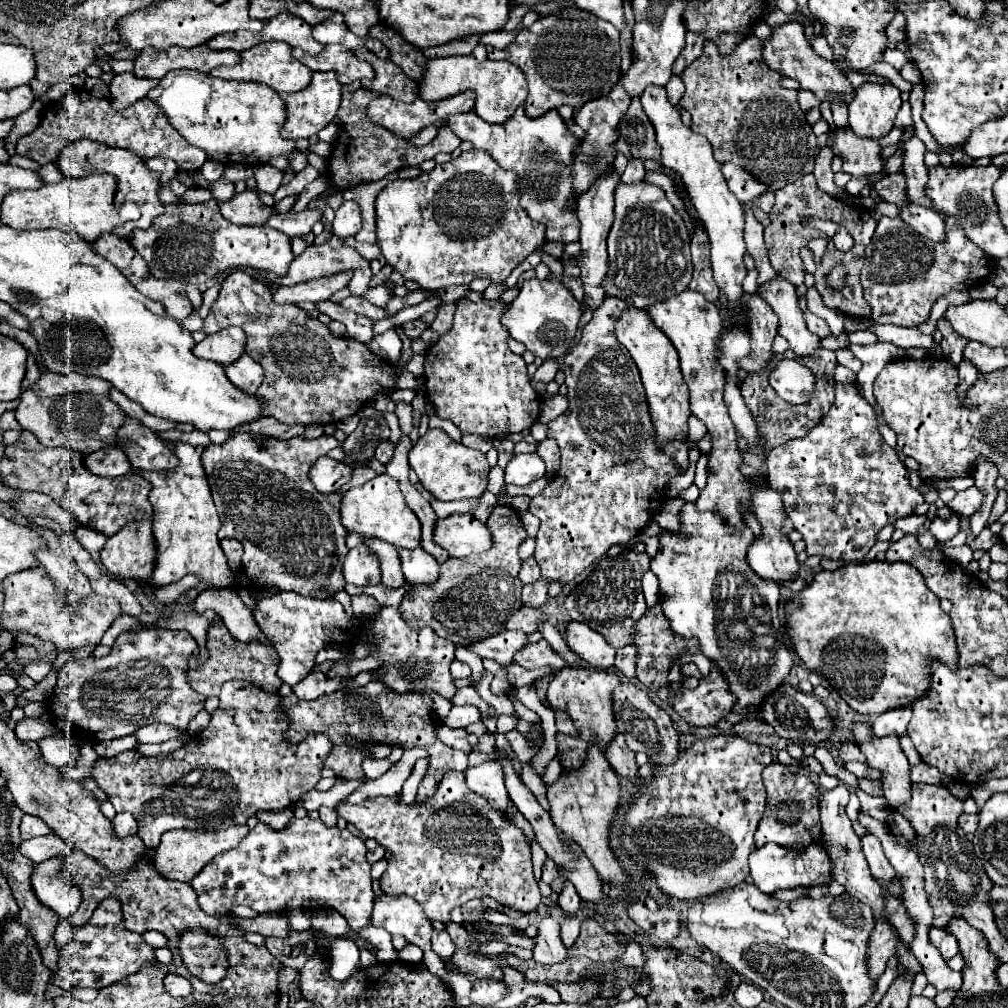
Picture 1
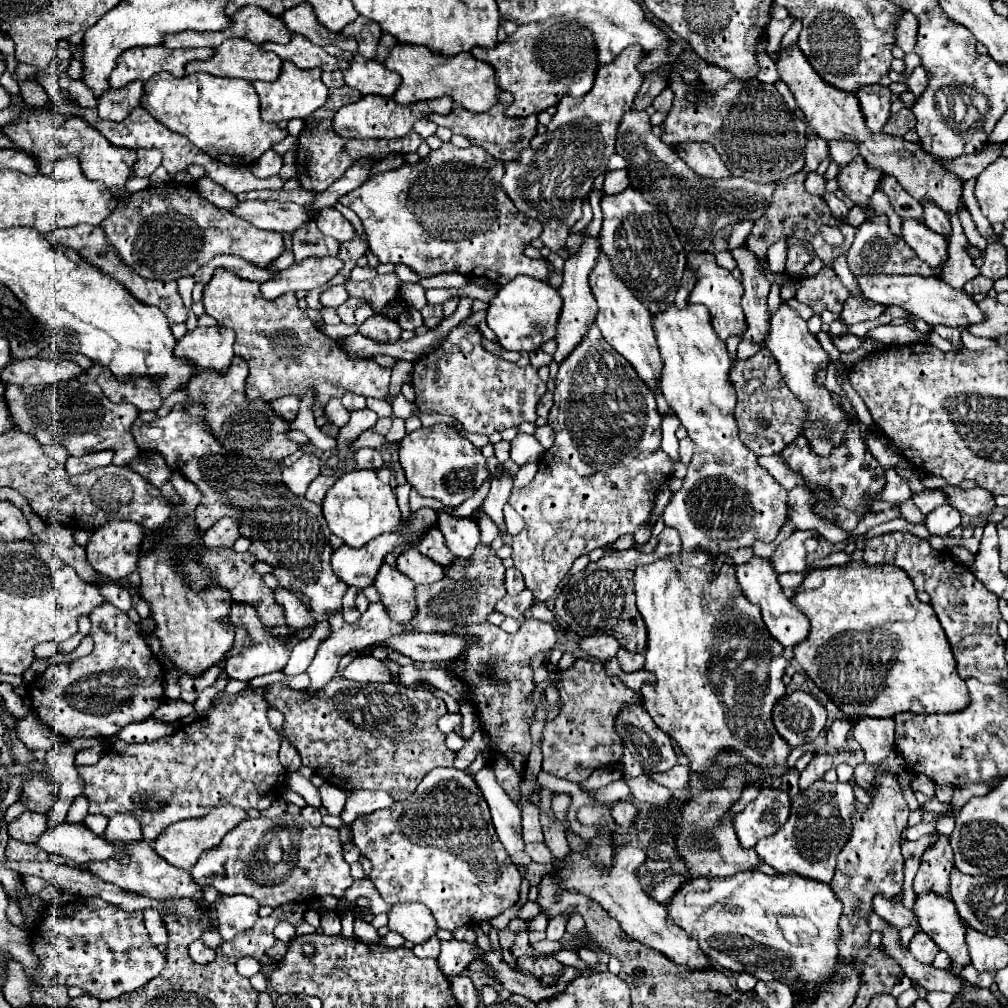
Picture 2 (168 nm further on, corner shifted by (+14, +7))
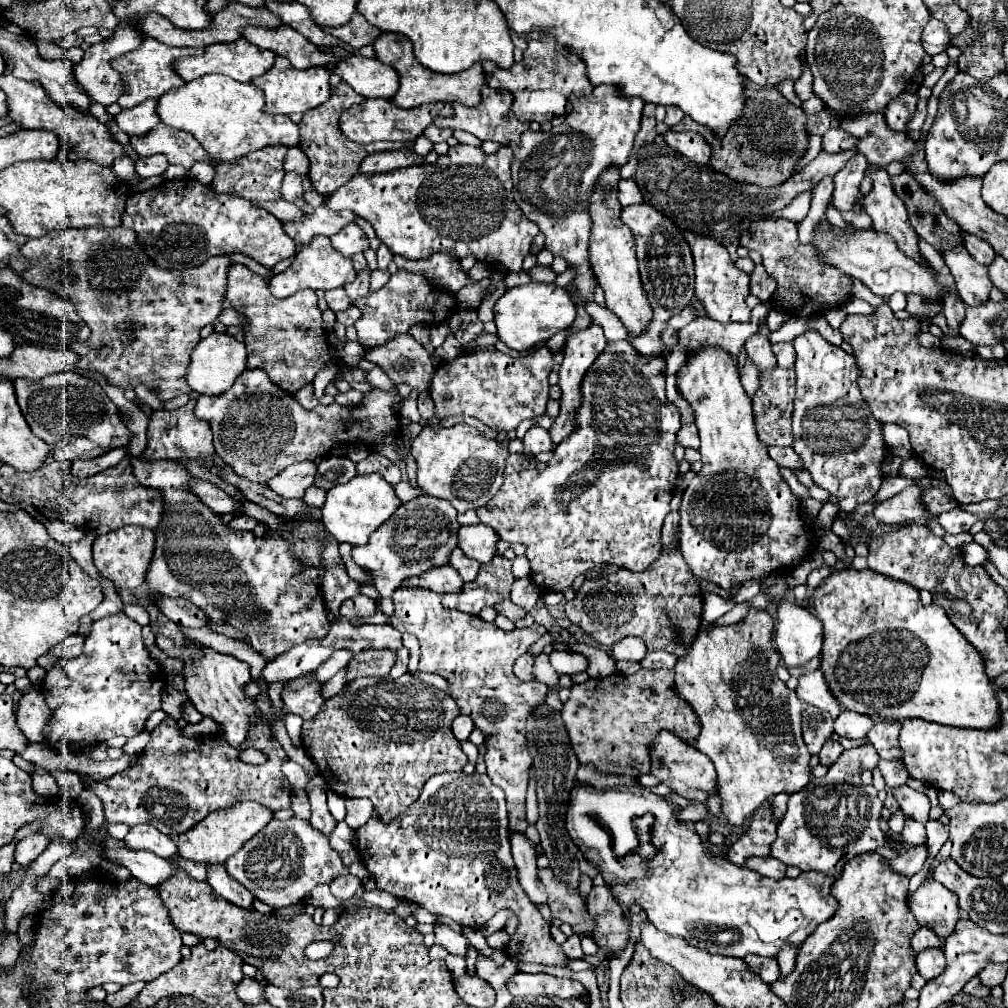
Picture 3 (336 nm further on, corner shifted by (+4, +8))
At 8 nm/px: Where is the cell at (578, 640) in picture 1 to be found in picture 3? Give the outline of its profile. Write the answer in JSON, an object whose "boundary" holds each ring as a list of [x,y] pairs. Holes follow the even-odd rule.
{"boundary":[[[624,637],[622,641],[618,641],[612,647],[614,661],[626,659],[626,661],[638,661],[640,663],[640,659],[644,659],[646,653],[648,653],[648,649],[642,643],[642,639],[638,639],[638,637]]]}

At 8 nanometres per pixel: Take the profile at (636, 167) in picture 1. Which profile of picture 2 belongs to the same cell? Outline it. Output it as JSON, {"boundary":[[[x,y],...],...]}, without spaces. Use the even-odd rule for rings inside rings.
{"boundary":[[[626,168],[606,172],[604,194],[618,194],[618,192],[622,192],[622,190],[628,188],[628,186],[630,186],[630,180],[628,180],[628,170],[626,170]]]}

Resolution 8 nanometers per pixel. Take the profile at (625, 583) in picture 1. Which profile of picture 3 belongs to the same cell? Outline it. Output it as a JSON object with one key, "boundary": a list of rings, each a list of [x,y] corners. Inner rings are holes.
{"boundary":[[[671,511],[664,519],[662,527],[663,550],[654,567],[644,573],[618,571],[598,581],[584,581],[580,591],[572,601],[566,603],[566,617],[592,635],[600,645],[612,647],[624,637],[638,637],[646,643],[648,651],[666,649],[674,655],[686,655],[686,643],[674,643],[674,631],[682,631],[682,639],[690,641],[698,633],[702,623],[702,591],[690,571],[682,553],[677,551],[676,537],[680,515]]]}

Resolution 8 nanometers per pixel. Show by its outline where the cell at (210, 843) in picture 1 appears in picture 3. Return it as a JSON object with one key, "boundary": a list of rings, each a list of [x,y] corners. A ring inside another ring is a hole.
{"boundary":[[[242,801],[232,807],[218,809],[206,815],[206,819],[202,819],[190,831],[178,837],[178,855],[192,859],[196,863],[224,863],[248,839],[252,839],[262,827],[266,827],[272,821],[272,817],[274,813],[268,807],[262,807],[260,803],[254,803],[254,801]]]}

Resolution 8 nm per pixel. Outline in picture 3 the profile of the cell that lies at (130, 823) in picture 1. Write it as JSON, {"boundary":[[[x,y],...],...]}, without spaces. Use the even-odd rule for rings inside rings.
{"boundary":[[[136,825],[136,827],[132,827],[128,831],[124,843],[132,851],[144,849],[144,851],[152,851],[158,857],[164,857],[164,859],[170,859],[172,855],[178,853],[178,847],[176,847],[174,839],[164,835],[164,833],[160,833],[158,829],[150,827],[150,825]]]}

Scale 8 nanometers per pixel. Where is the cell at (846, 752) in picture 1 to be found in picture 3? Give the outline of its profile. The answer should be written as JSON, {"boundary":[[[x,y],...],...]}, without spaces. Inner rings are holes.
{"boundary":[[[842,711],[834,721],[834,731],[846,739],[864,739],[872,727],[874,721],[868,715],[858,715],[854,711]]]}

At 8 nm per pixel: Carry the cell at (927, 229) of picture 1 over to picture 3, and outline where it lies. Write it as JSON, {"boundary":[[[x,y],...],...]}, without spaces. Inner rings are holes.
{"boundary":[[[954,247],[942,253],[946,265],[952,271],[958,293],[966,305],[982,305],[990,301],[990,277],[988,267],[970,259],[970,253],[964,247]]]}

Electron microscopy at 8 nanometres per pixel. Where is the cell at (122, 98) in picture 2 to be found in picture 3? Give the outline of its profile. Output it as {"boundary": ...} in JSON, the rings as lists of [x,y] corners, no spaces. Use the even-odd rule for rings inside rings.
{"boundary":[[[148,99],[146,103],[132,107],[132,109],[124,109],[120,111],[120,115],[114,117],[116,125],[126,133],[126,135],[146,135],[148,131],[152,131],[158,123],[160,117],[156,113],[156,99]]]}

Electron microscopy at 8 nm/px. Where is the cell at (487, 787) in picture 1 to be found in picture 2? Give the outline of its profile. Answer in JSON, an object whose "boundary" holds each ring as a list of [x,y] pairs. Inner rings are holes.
{"boundary":[[[482,766],[476,774],[474,780],[480,788],[480,792],[484,794],[490,812],[492,812],[492,822],[496,828],[496,834],[500,838],[500,842],[504,844],[504,848],[508,850],[510,858],[514,864],[530,864],[530,856],[524,852],[524,842],[520,836],[520,808],[514,800],[510,800],[510,796],[504,792],[504,788],[500,788],[500,784],[496,782],[496,774],[492,766]]]}

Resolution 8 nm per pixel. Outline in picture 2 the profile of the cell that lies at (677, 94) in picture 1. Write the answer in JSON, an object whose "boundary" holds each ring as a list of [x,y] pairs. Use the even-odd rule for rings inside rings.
{"boundary":[[[664,88],[664,90],[656,96],[656,100],[652,102],[652,106],[654,106],[656,110],[670,110],[672,98],[674,98],[674,92],[672,92],[670,88]]]}

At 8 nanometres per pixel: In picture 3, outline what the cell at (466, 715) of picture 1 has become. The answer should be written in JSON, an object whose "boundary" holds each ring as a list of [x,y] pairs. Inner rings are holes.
{"boundary":[[[458,715],[458,717],[454,719],[452,731],[454,731],[454,737],[456,737],[458,741],[466,741],[468,735],[474,731],[472,719],[470,719],[470,717],[464,717],[464,715]]]}

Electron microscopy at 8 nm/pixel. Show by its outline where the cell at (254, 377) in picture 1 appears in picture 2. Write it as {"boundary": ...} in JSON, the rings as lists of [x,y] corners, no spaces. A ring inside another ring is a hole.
{"boundary":[[[234,356],[232,364],[228,366],[228,372],[220,374],[220,372],[202,372],[196,374],[190,382],[188,382],[188,398],[194,402],[204,404],[204,408],[208,410],[206,422],[212,428],[212,434],[216,436],[216,440],[226,446],[228,450],[242,454],[242,456],[250,456],[250,458],[262,458],[262,460],[284,460],[286,456],[294,454],[298,450],[298,444],[292,444],[286,438],[288,432],[288,422],[280,420],[278,416],[274,416],[272,406],[264,404],[264,402],[256,402],[250,404],[244,400],[244,382],[248,376],[248,364],[244,358]]]}

